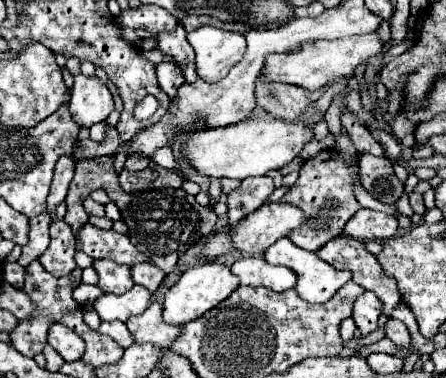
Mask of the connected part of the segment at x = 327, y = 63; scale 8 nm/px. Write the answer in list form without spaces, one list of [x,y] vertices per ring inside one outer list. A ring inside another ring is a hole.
[[[369,33],[369,35],[351,35],[351,37],[341,37],[333,41],[313,41],[301,45],[299,51],[293,53],[273,53],[269,59],[265,59],[265,65],[261,69],[261,75],[267,81],[277,81],[277,83],[293,83],[297,87],[303,87],[307,91],[319,91],[321,87],[333,83],[333,79],[341,77],[351,77],[355,73],[355,67],[363,61],[369,61],[377,53],[381,53],[383,45],[379,39],[379,33]]]

